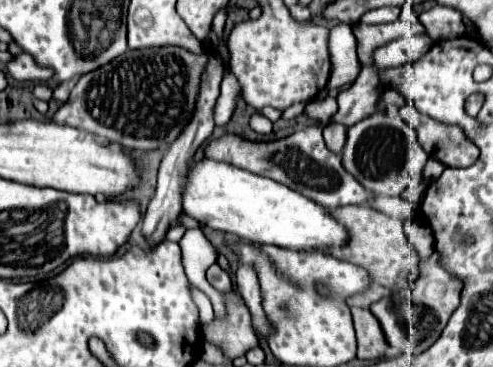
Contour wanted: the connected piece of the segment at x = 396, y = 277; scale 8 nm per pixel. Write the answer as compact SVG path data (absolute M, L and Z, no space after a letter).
M340 207L334 209L334 215L354 231L354 243L350 247L342 247L342 251L326 251L338 259L346 259L350 263L358 263L370 271L370 277L374 279L370 291L366 295L354 295L346 299L348 307L362 307L370 309L372 303L378 303L380 299L404 291L412 285L412 281L418 279L420 275L420 257L414 245L408 241L404 233L404 225L400 219L392 219L372 207Z

